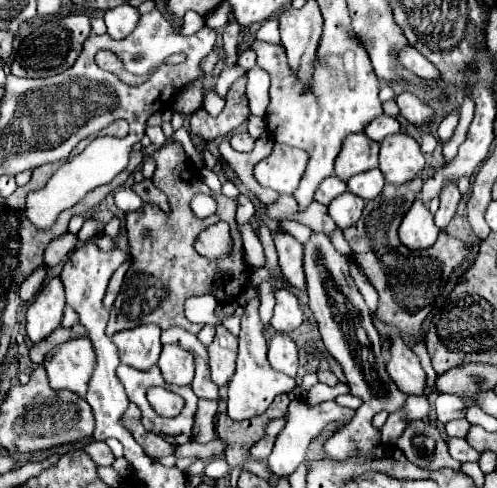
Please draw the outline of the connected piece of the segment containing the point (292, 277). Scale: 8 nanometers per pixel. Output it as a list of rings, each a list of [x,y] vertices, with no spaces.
[[[275,233],[275,247],[279,253],[279,267],[281,267],[281,277],[285,283],[297,291],[305,291],[305,275],[303,275],[303,245],[287,235],[287,233]]]

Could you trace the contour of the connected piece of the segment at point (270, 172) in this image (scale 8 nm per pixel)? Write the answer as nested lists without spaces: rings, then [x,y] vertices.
[[[275,145],[273,153],[255,165],[253,175],[261,187],[291,195],[299,185],[307,159],[309,155],[301,149]]]

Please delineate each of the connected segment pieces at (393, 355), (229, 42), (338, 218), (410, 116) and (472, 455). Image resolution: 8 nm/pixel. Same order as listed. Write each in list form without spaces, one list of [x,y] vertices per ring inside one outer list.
[[[401,337],[391,339],[387,371],[395,385],[407,395],[425,395],[427,375],[417,359],[417,355],[403,343]]]
[[[229,13],[229,25],[223,31],[223,51],[225,51],[225,57],[227,57],[227,61],[225,61],[227,65],[233,65],[237,61],[239,33],[241,33],[241,25],[233,17],[233,13]]]
[[[345,191],[343,195],[335,197],[329,205],[329,215],[331,219],[341,227],[341,229],[347,229],[351,225],[355,225],[355,221],[359,221],[361,217],[361,211],[365,207],[365,201],[349,191]]]
[[[401,93],[395,97],[399,109],[401,109],[401,115],[409,121],[409,123],[415,123],[415,125],[423,125],[427,119],[431,121],[433,119],[433,109],[427,107],[425,103],[421,103],[413,93]]]
[[[449,439],[447,445],[449,445],[449,453],[457,461],[479,461],[479,457],[481,457],[481,453],[473,451],[465,439]]]

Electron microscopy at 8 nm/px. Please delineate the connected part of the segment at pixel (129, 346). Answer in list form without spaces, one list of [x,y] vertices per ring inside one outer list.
[[[141,325],[129,331],[119,331],[111,339],[119,349],[121,363],[139,371],[147,371],[157,365],[161,353],[159,335],[161,329],[157,329],[157,325]]]

